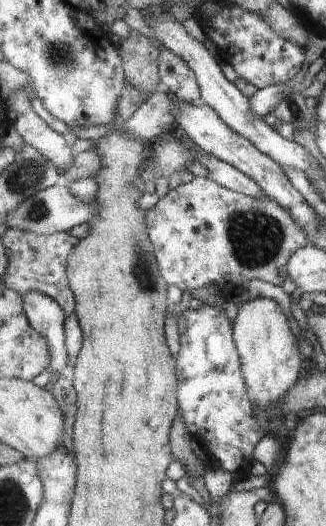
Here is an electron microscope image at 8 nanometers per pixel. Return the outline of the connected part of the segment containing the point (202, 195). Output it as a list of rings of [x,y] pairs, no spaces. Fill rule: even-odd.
[[[200,170],[192,181],[171,189],[161,198],[156,207],[146,212],[146,219],[163,276],[169,285],[183,292],[214,285],[230,298],[235,289],[253,280],[283,286],[291,257],[310,244],[307,233],[292,219],[290,212],[268,196],[255,198],[241,194],[220,185]]]

